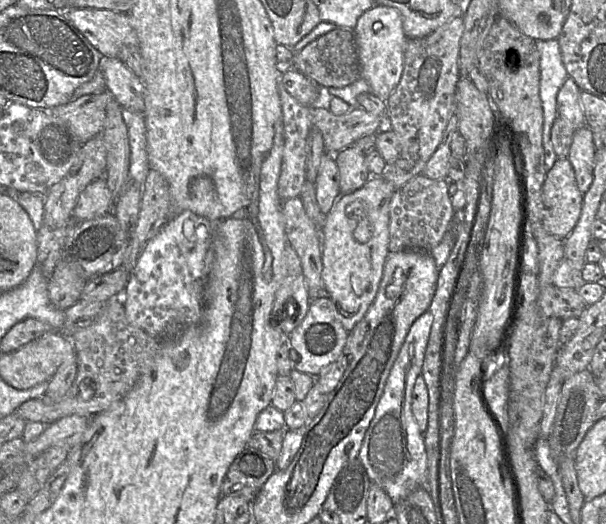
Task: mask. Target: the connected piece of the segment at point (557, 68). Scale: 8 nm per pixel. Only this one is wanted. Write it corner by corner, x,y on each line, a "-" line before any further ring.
557,39
536,40
536,47
540,57
539,93
544,113
542,140
547,173
558,158
551,142
551,128
557,117
557,95
568,73

